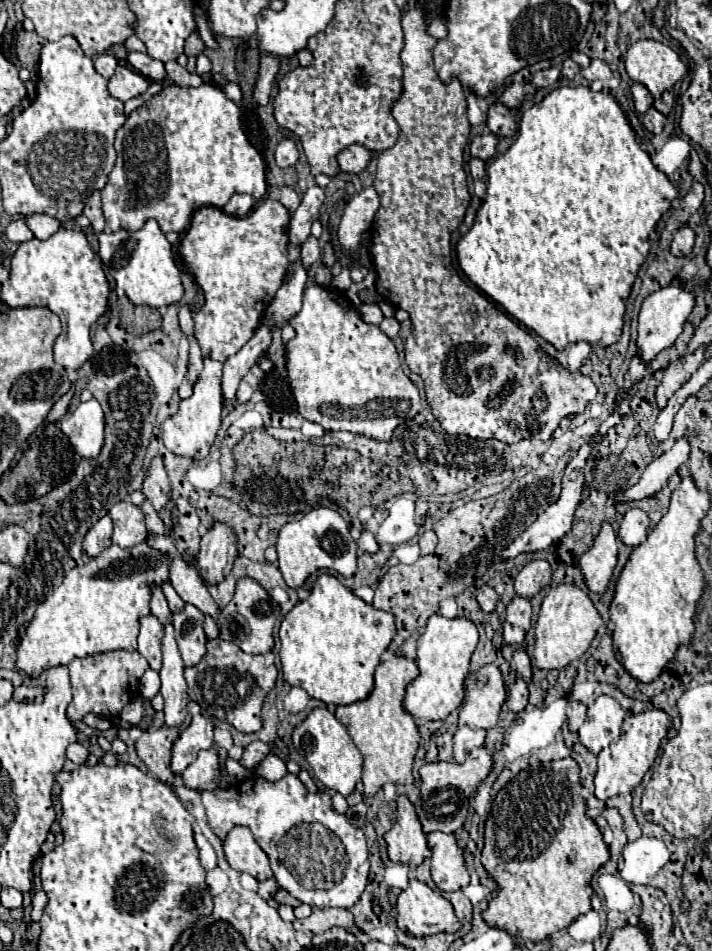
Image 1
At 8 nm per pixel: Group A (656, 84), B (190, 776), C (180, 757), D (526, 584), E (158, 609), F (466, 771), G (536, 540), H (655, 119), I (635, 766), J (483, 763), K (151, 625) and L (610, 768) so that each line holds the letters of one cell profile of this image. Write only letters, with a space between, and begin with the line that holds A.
A
B
C
D
E
F J
G
H
I L
K

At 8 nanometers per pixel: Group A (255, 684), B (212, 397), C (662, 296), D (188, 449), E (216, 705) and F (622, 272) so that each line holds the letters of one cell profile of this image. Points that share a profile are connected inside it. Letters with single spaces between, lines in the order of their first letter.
A E
B D
C
F

